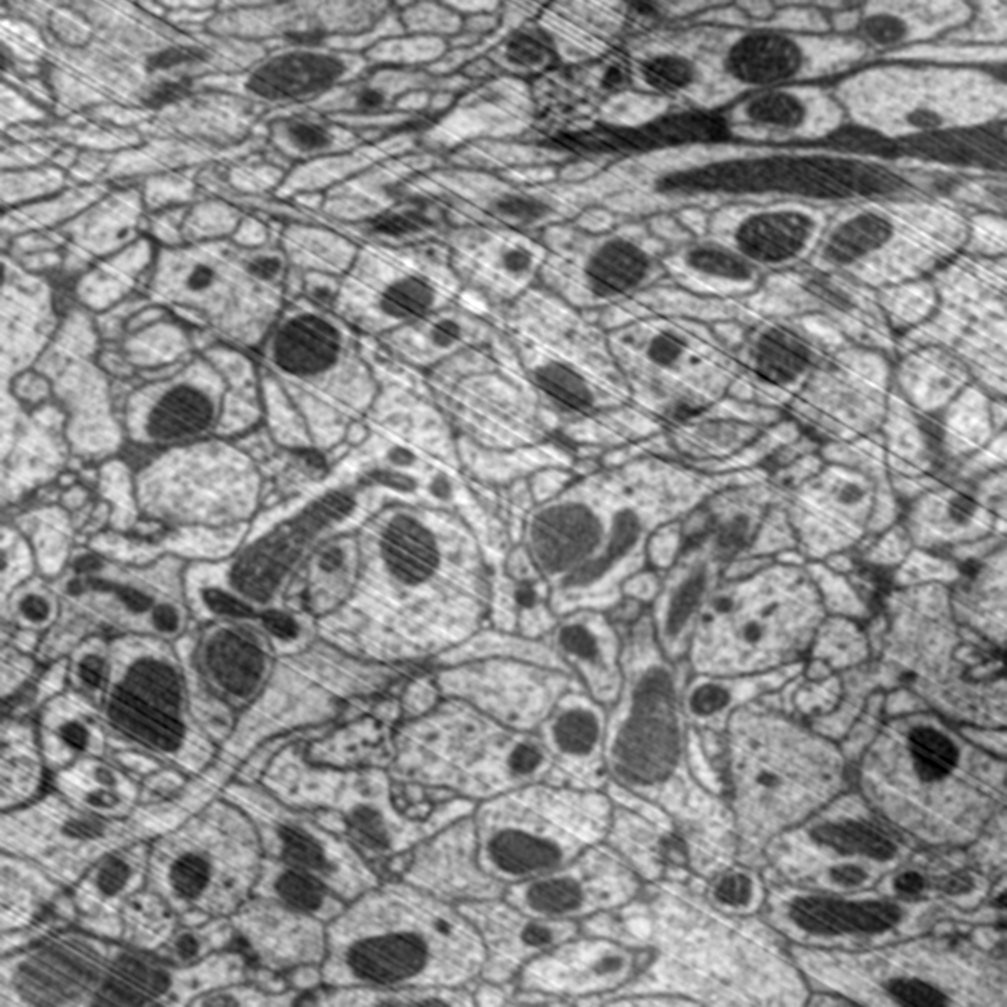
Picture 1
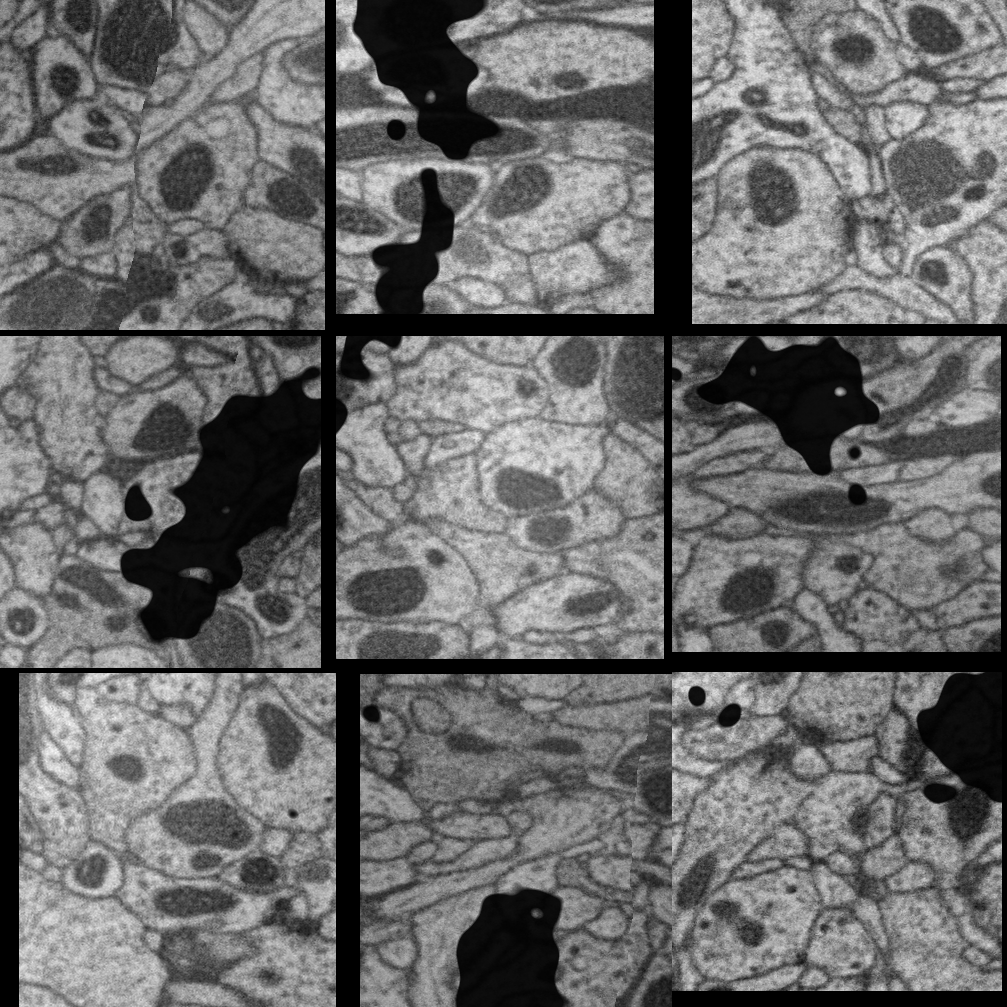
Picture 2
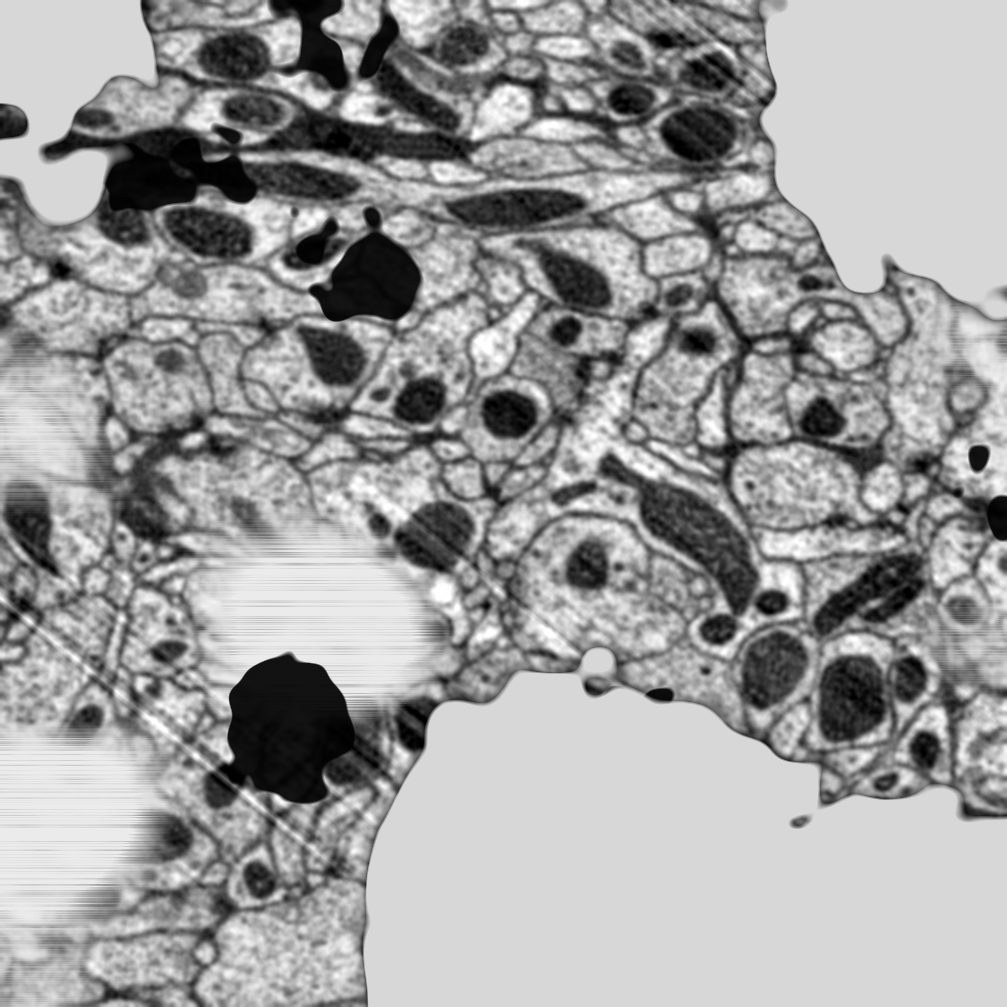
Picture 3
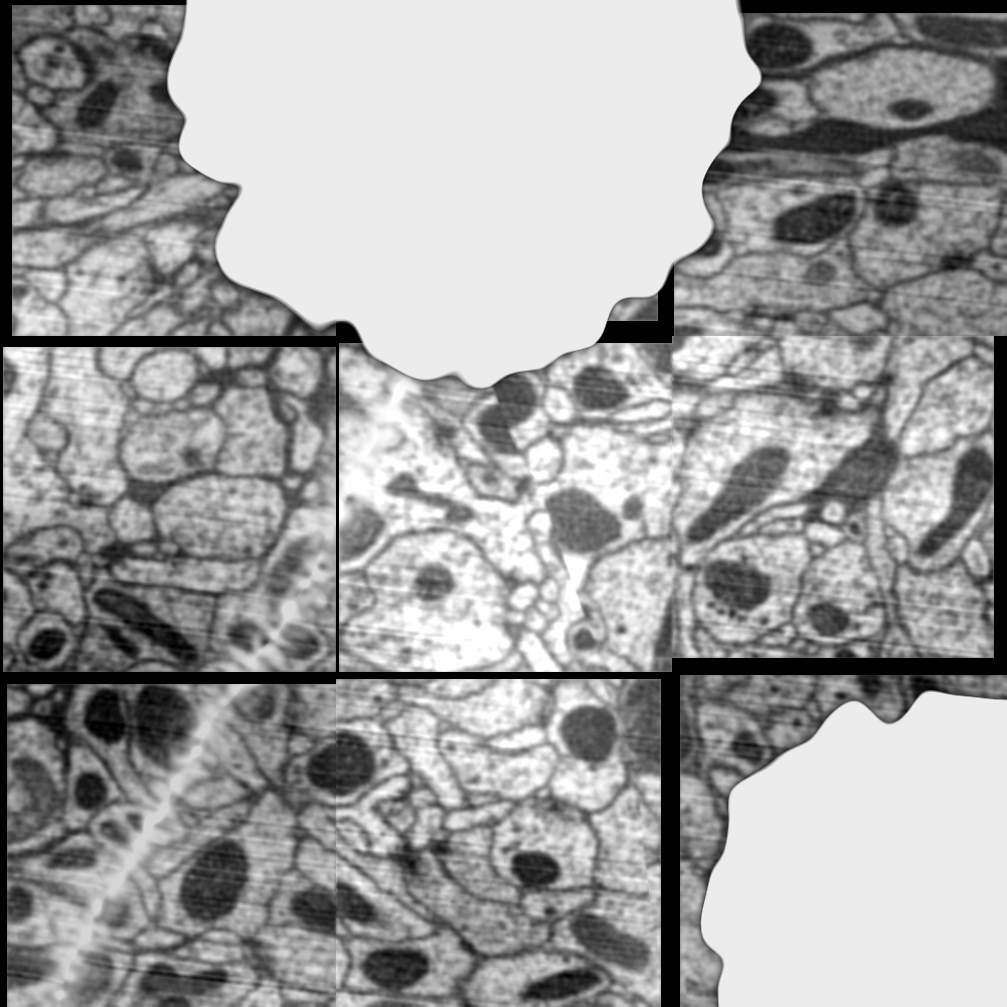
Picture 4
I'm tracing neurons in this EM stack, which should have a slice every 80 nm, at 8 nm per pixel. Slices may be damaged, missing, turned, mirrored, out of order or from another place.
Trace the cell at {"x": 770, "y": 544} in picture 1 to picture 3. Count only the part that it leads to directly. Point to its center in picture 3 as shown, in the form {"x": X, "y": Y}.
{"x": 198, "y": 543}

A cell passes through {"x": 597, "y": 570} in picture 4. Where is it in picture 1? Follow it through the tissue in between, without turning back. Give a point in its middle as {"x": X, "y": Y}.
{"x": 645, "y": 739}

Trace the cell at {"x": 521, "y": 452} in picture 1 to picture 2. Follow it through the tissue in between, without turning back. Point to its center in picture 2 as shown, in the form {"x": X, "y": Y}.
{"x": 962, "y": 166}

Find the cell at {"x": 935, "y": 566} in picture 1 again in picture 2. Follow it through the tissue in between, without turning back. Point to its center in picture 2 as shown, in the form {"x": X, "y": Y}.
{"x": 916, "y": 876}

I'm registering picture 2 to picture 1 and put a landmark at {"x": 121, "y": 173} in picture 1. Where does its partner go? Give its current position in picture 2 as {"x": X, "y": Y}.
{"x": 478, "y": 862}

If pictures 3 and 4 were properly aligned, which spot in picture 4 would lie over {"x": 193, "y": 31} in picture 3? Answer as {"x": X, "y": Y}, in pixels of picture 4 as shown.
{"x": 816, "y": 22}

